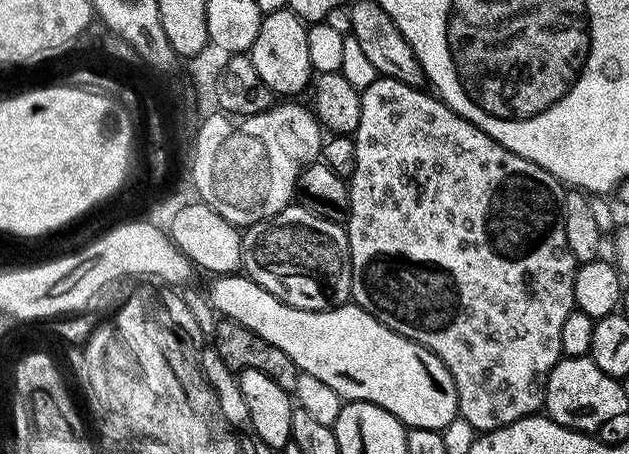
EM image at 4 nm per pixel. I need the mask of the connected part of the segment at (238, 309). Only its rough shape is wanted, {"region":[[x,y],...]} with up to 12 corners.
{"region":[[244,273],[207,301],[342,400],[445,431],[439,356],[356,304],[300,310]]}

